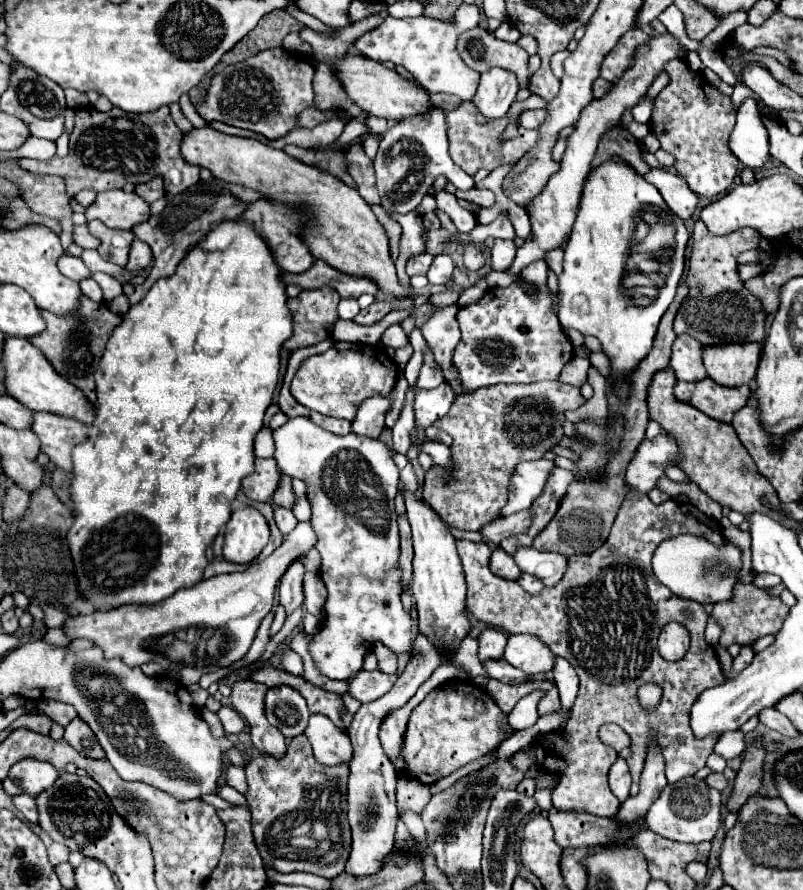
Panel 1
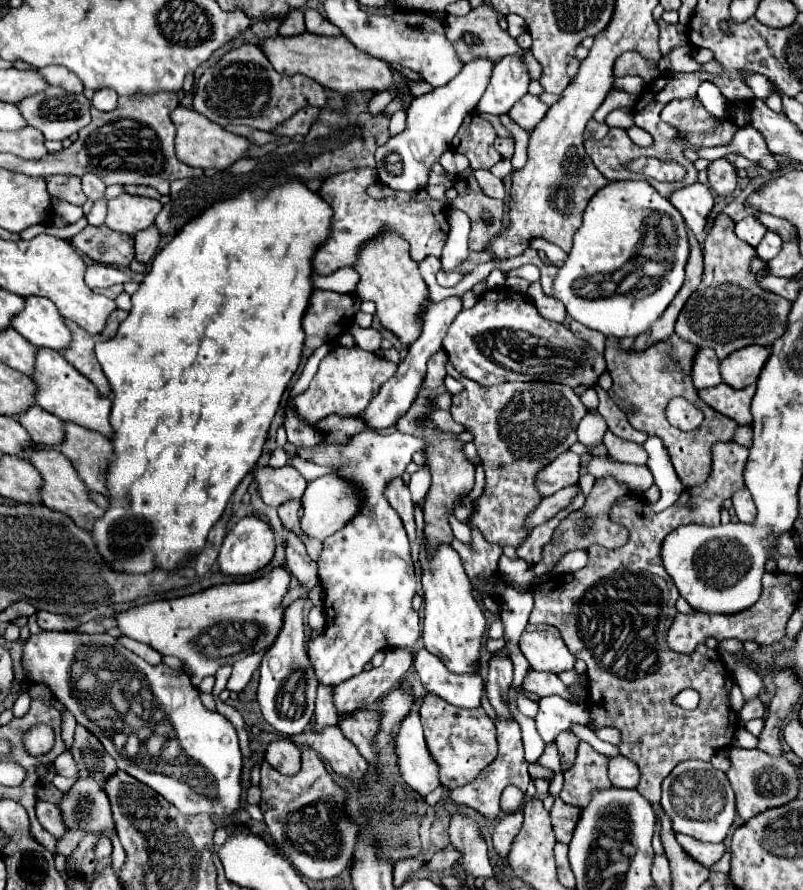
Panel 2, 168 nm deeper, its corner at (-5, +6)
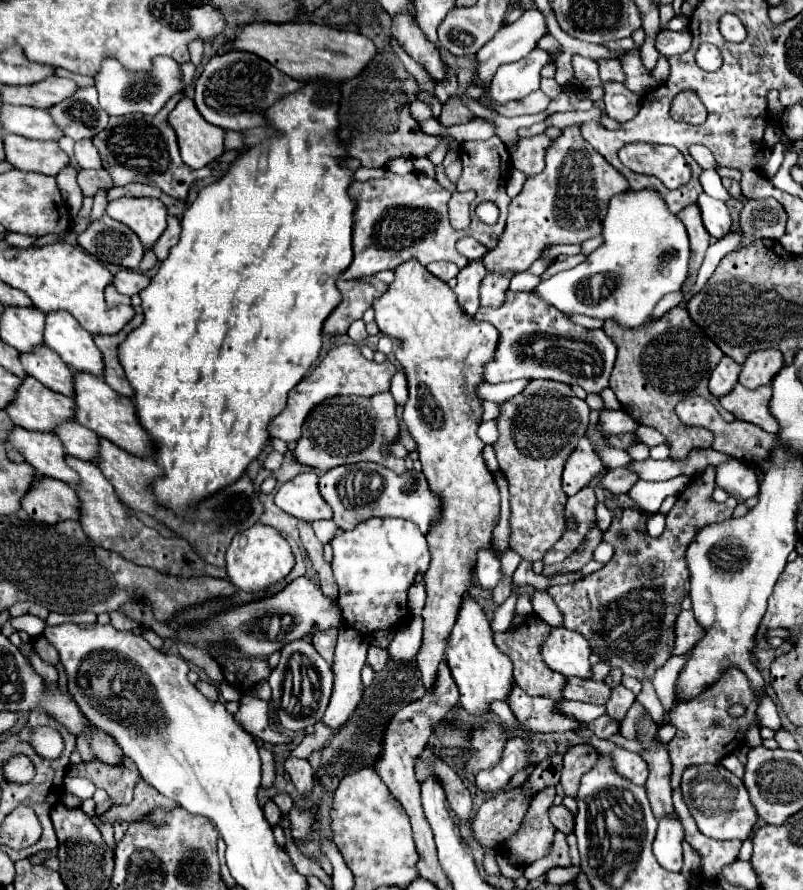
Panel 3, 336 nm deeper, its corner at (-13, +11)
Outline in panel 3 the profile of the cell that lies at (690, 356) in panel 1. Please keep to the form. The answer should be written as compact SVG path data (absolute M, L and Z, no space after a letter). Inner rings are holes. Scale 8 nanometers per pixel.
M723 356L709 378L709 392L717 398L731 392L733 386L737 384L739 372L741 372L741 366L735 360L731 360L729 356Z

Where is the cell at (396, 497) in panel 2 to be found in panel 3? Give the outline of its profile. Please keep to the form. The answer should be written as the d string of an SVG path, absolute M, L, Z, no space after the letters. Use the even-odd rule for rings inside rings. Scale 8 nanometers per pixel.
M381 392L371 398L339 396L321 402L311 410L303 424L303 436L299 438L293 454L299 462L327 472L341 464L353 462L377 462L393 472L405 474L405 460L395 458L387 452L387 446L397 438L399 420L395 416L395 400L389 392Z

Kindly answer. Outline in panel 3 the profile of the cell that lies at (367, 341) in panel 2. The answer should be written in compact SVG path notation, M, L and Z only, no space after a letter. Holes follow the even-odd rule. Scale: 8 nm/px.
M355 320L351 326L349 326L349 338L353 340L353 342L361 342L361 340L365 340L369 334L367 334L367 330L365 330L365 322L363 320Z

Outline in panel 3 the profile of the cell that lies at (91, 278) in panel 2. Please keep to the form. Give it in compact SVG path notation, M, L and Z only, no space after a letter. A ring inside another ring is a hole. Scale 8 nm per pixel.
M121 268L113 276L113 282L111 284L117 288L117 292L127 294L127 296L133 296L133 294L141 292L149 284L149 276L147 274L141 274L141 272L135 272L135 270Z

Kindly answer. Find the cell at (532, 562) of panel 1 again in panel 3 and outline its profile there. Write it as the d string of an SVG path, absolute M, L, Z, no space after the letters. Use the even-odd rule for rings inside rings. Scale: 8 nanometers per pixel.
M601 542L601 544L597 546L597 550L593 552L593 560L595 560L595 562L601 562L601 564L609 562L611 556L613 556L613 548L611 548L607 542Z

